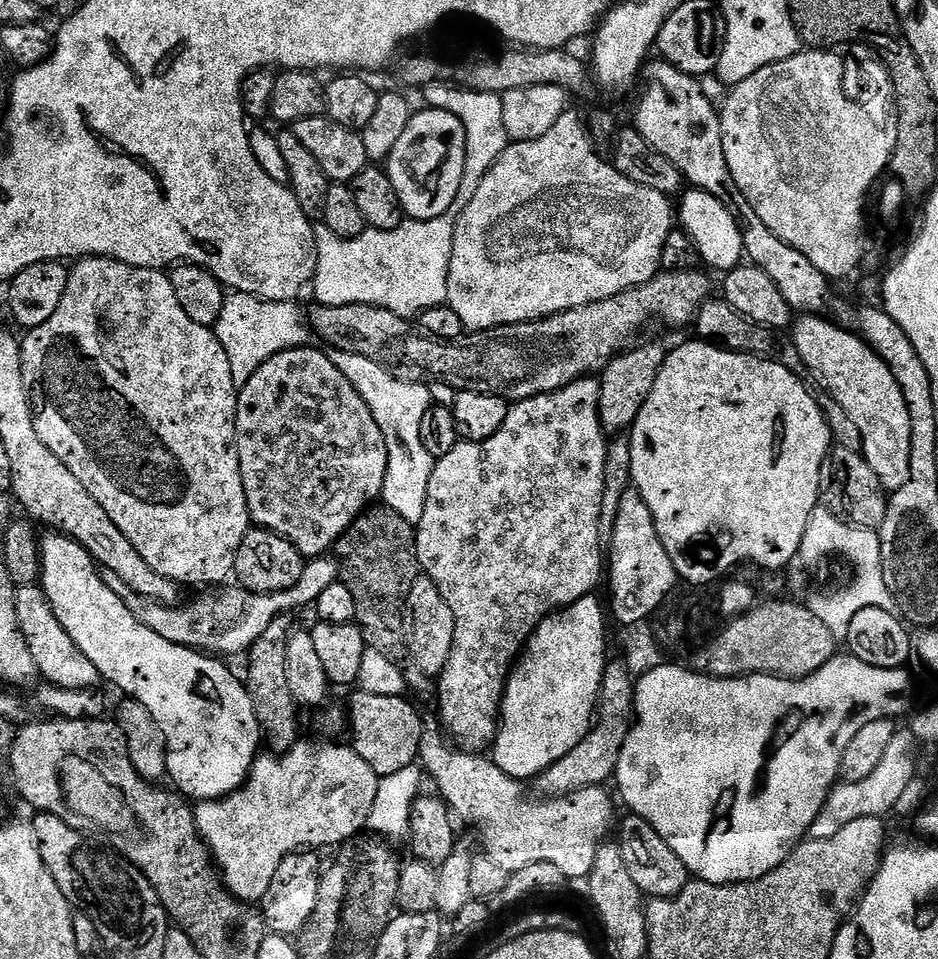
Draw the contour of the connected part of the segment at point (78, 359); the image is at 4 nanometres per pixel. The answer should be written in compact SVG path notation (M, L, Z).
M90 256L71 265L66 294L62 294L62 302L58 302L58 310L42 326L31 329L23 337L22 378L26 382L28 401L32 407L34 430L38 430L38 438L46 442L50 450L64 463L66 470L90 490L94 502L110 514L114 526L130 538L134 550L158 574L170 578L181 586L187 584L208 584L204 586L220 586L227 576L236 571L236 555L238 546L242 546L244 535L250 531L248 503L242 486L242 470L236 449L236 397L238 386L230 374L230 358L226 358L226 350L222 350L222 342L215 331L206 326L198 326L198 322L190 322L186 310L178 302L178 294L174 294L169 273L158 268L131 268L117 260L105 256Z

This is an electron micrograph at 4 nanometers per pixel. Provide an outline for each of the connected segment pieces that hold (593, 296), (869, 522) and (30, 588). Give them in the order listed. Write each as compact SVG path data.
M565 110L558 122L542 134L542 138L518 140L509 143L508 149L494 162L494 166L482 178L474 198L463 205L456 216L456 229L452 239L452 257L448 271L447 307L462 318L465 329L472 332L484 332L488 328L497 328L507 324L521 324L531 320L541 320L566 310L574 310L578 306L590 306L594 302L602 302L606 298L614 298L614 294L622 294L628 288L636 288L648 280L652 280L661 271L662 242L666 242L666 234L674 231L674 208L669 197L658 194L654 190L646 190L646 186L638 186L630 182L601 153L597 152L589 136L585 121L573 110Z
M833 447L824 460L820 479L820 504L826 511L858 528L876 530L886 518L888 498L889 493L885 492L882 482L878 482L878 474L870 470L860 452Z
M22 584L17 587L14 598L14 610L18 610L18 626L26 638L26 646L30 646L30 658L34 658L37 673L47 683L55 684L66 690L92 690L101 683L98 666L74 646L74 638L62 630L62 622L54 614L50 602L44 597L43 587L36 584Z

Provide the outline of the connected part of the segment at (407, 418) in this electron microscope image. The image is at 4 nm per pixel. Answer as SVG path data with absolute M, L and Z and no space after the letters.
M333 351L331 357L334 366L338 366L342 374L346 374L346 378L358 390L366 406L370 406L374 422L378 422L382 430L382 438L388 451L383 503L394 513L401 515L406 522L412 525L419 524L422 510L426 510L426 490L430 486L430 474L434 463L426 446L422 446L420 437L422 414L426 414L426 410L433 405L429 385L402 382L386 370L382 370L382 366L370 362L370 358L362 358L358 354Z

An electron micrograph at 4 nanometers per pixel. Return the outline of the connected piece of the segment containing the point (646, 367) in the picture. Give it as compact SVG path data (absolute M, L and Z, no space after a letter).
M637 343L631 350L621 352L620 355L614 357L599 377L598 414L605 433L627 433L631 429L632 423L638 418L650 390L654 390L658 370L662 370L664 365L666 348L663 348L660 344L644 343Z

